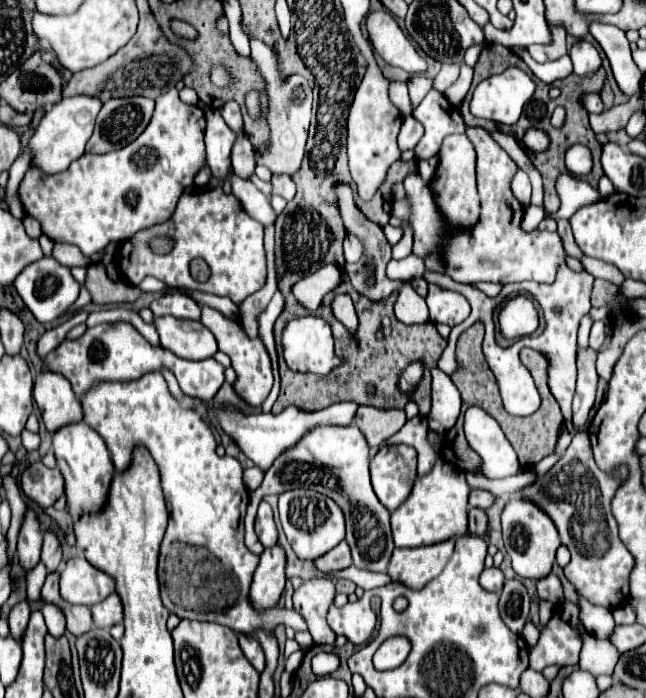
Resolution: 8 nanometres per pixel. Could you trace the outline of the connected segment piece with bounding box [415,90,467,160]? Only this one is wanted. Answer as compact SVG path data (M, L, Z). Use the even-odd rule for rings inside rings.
M431 90L415 108L415 118L425 126L425 134L415 146L417 160L435 156L445 136L461 134L467 128L459 110L437 90Z

